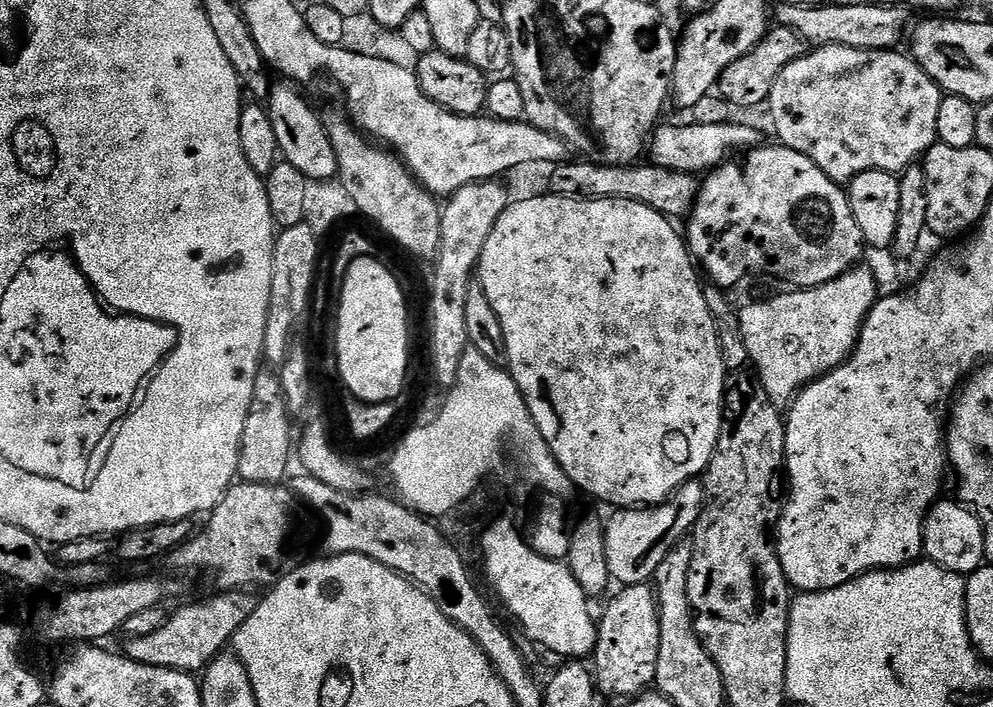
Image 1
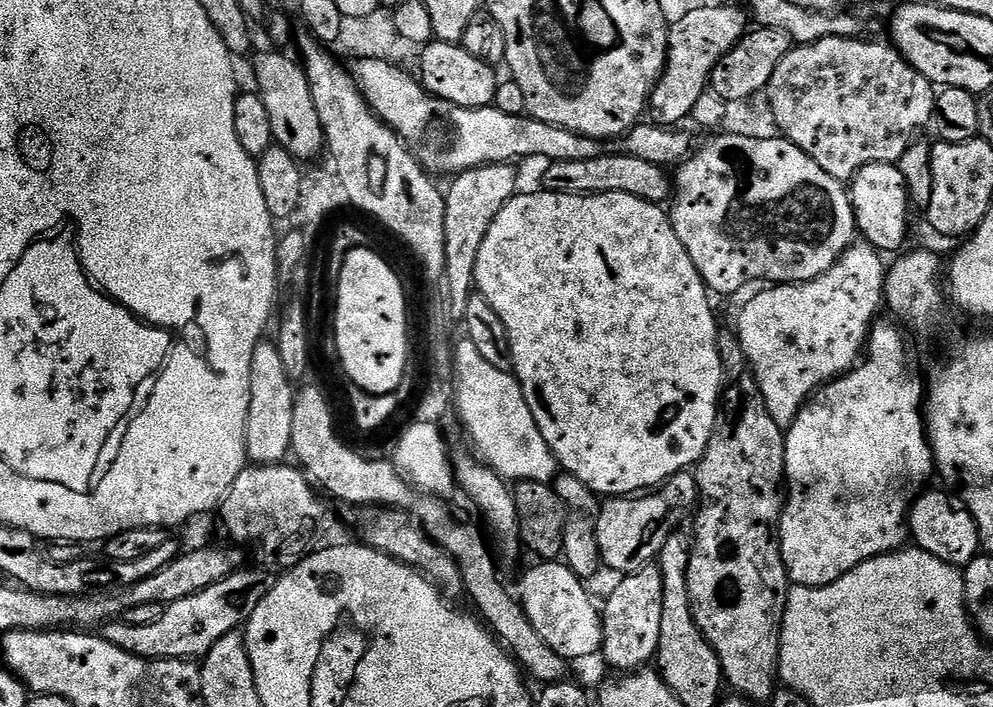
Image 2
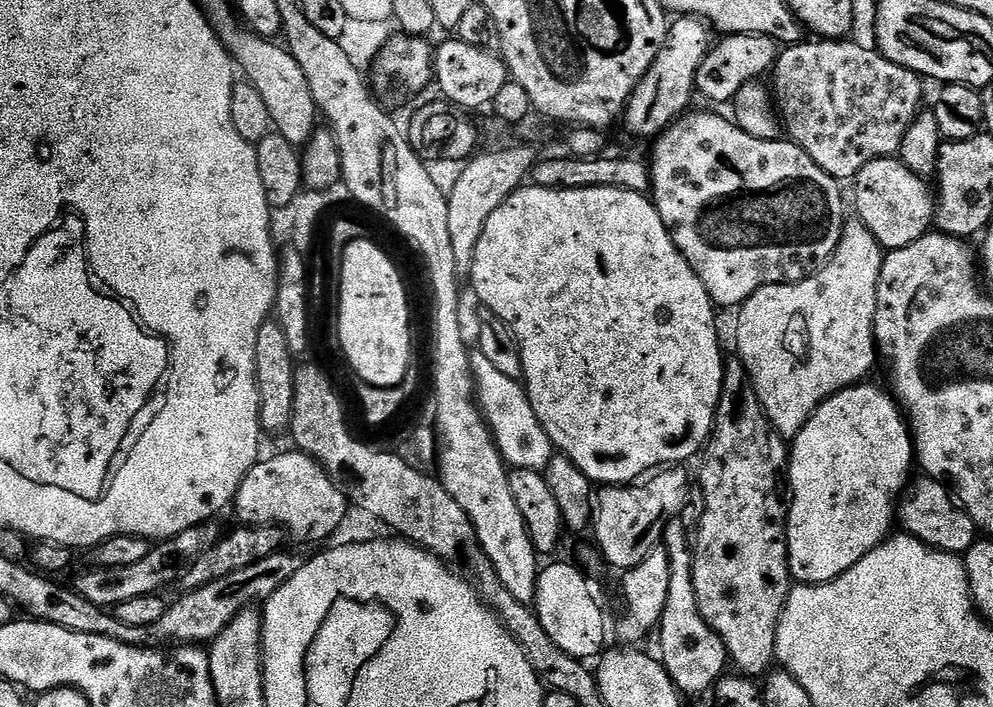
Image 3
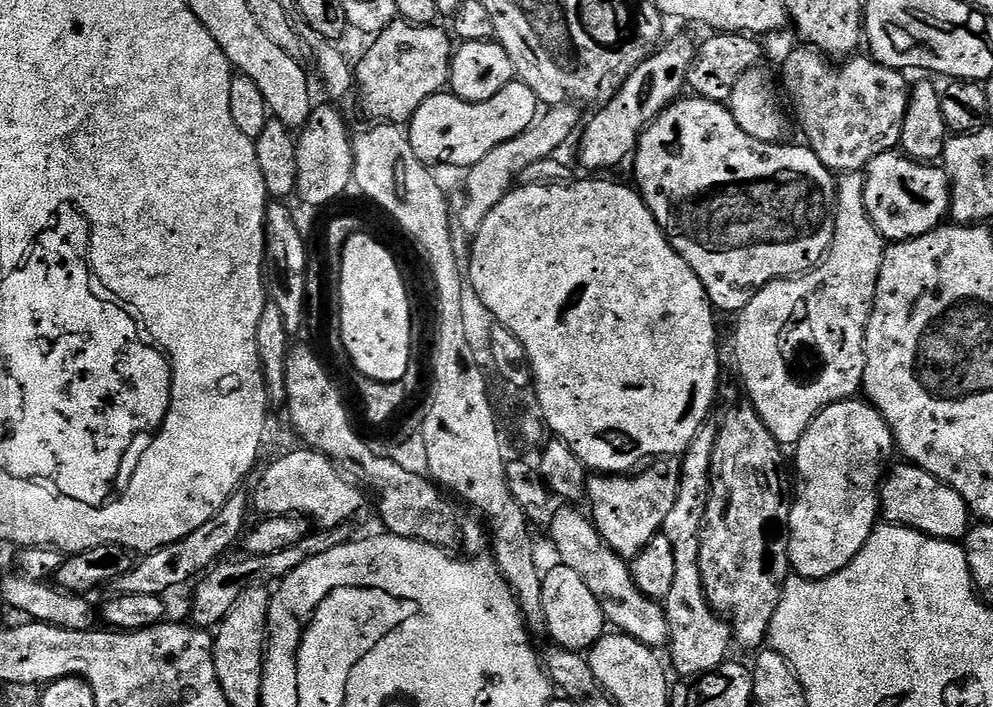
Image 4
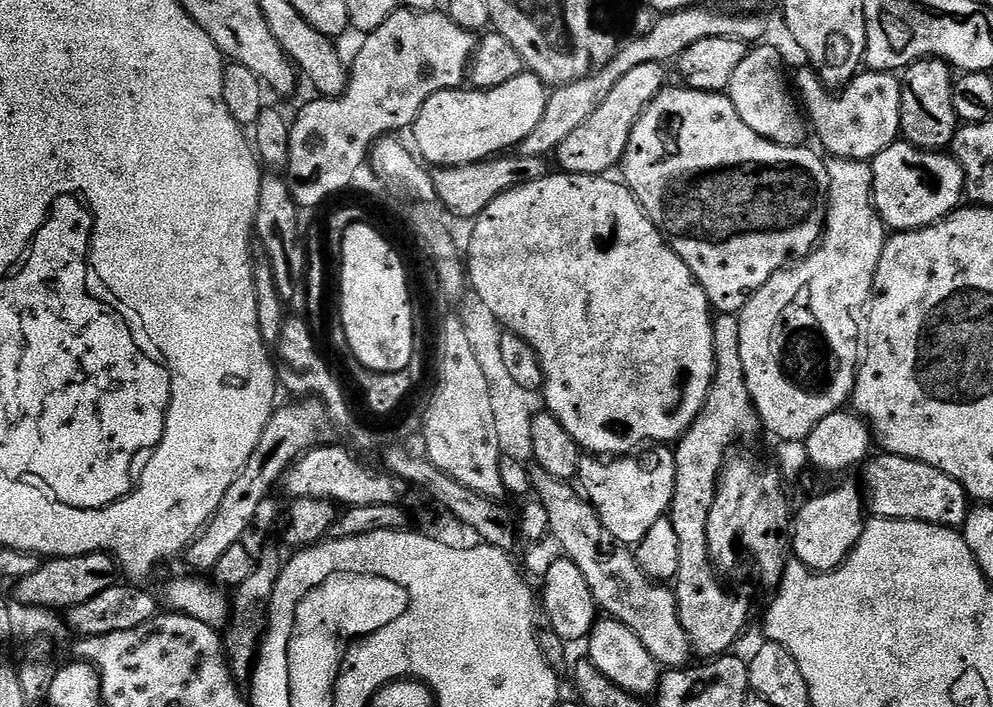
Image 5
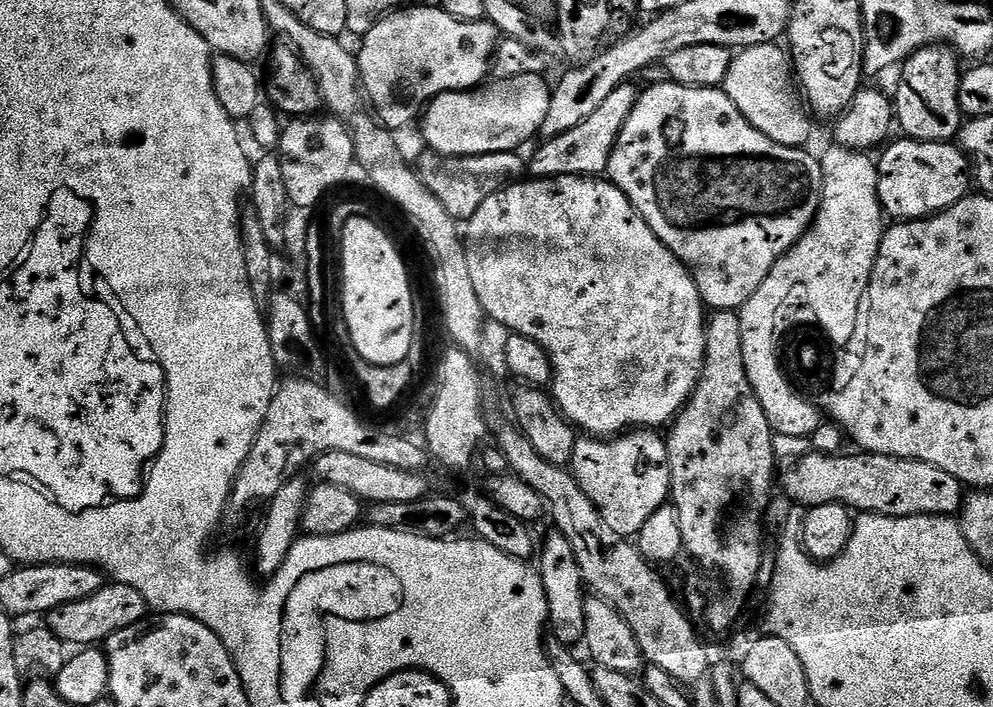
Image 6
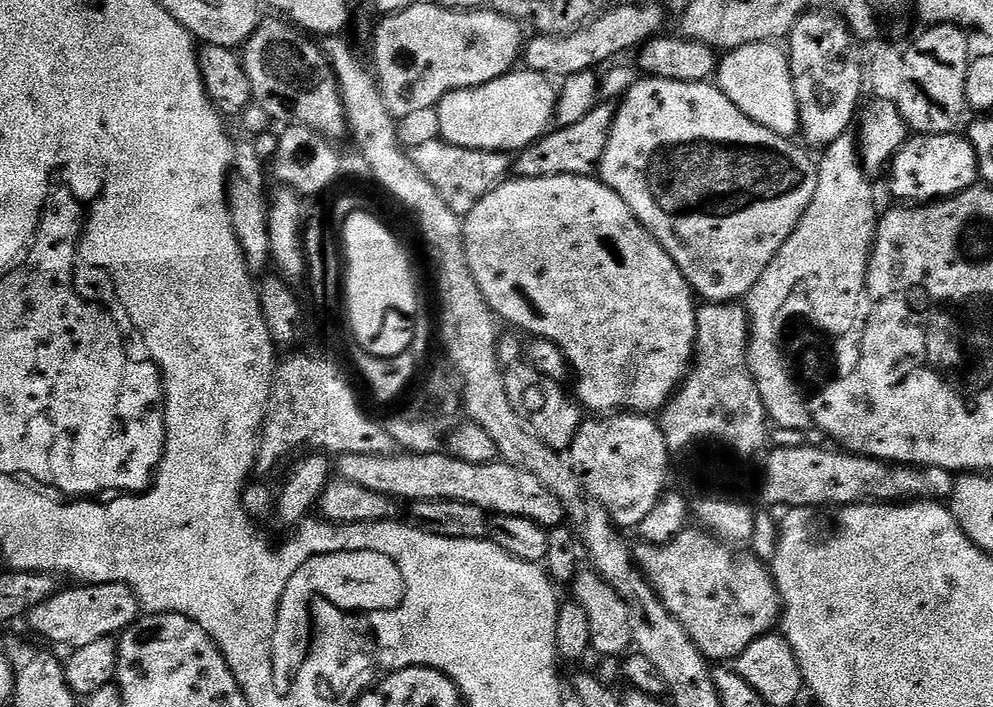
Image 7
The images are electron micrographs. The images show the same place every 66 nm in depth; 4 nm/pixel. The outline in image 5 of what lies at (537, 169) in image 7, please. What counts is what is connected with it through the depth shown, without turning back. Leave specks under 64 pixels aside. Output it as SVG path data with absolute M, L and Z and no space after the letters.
M643 64L629 70L614 86L614 90L606 94L602 106L598 106L598 110L594 110L594 114L590 114L590 118L586 118L586 122L575 128L562 142L562 146L556 148L554 159L560 163L559 171L569 176L602 176L611 173L611 168L615 169L624 158L626 142L630 142L630 130L634 130L634 122L638 122L638 118L648 109L650 102L654 102L654 98L666 86L664 71L666 68L663 64Z

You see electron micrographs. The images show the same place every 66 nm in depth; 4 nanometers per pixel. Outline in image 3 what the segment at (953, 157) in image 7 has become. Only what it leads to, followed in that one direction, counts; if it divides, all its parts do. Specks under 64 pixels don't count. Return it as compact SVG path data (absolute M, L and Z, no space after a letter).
M898 158L875 160L856 175L855 215L874 234L881 248L891 250L910 246L918 238L928 235L936 218L936 196L934 188L925 177L914 174Z

